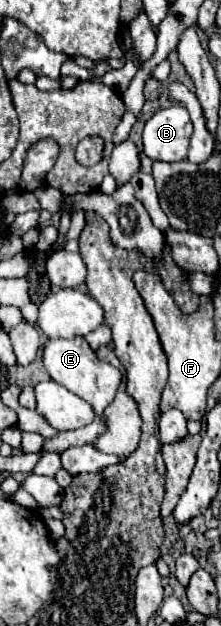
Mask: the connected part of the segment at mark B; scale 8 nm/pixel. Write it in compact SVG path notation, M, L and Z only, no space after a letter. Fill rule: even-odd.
M182 105L154 113L144 125L144 153L154 161L182 161L192 135L190 115Z

